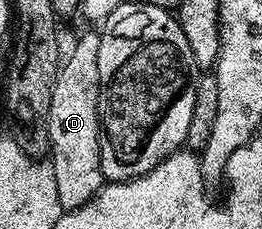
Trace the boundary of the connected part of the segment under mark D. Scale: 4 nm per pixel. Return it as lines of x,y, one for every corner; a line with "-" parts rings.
87,30
75,42
71,51
66,51
59,67
59,75
53,84
52,103
49,104
47,132
49,165
55,171
57,196
64,211
81,208
94,198
105,185
99,155
99,85
101,71
97,69
97,56
101,49
99,30

